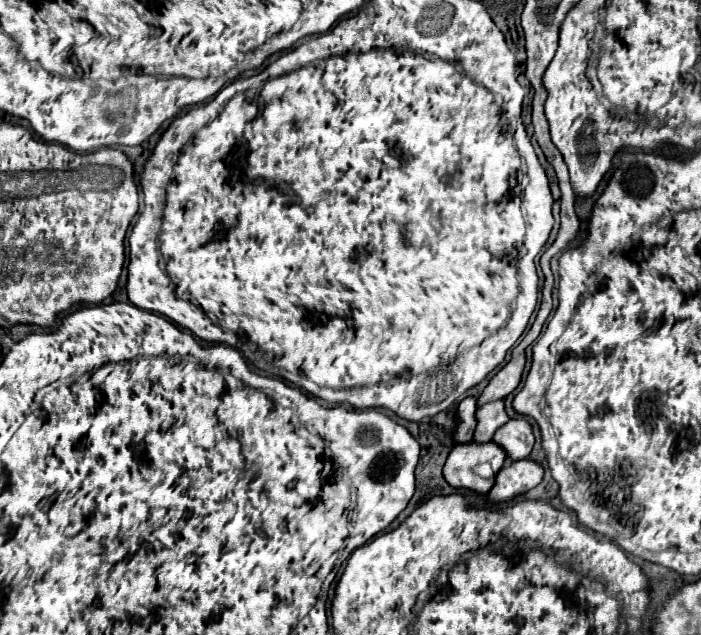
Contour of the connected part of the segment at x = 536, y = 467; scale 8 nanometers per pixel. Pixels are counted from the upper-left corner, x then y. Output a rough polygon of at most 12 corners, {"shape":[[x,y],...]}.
{"shape":[[532,460],[506,464],[488,492],[502,504],[536,488],[542,466]]}

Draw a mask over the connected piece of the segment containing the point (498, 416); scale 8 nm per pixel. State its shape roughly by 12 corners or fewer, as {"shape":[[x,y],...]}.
{"shape":[[504,402],[478,408],[474,440],[490,442],[494,432],[510,418]]}

